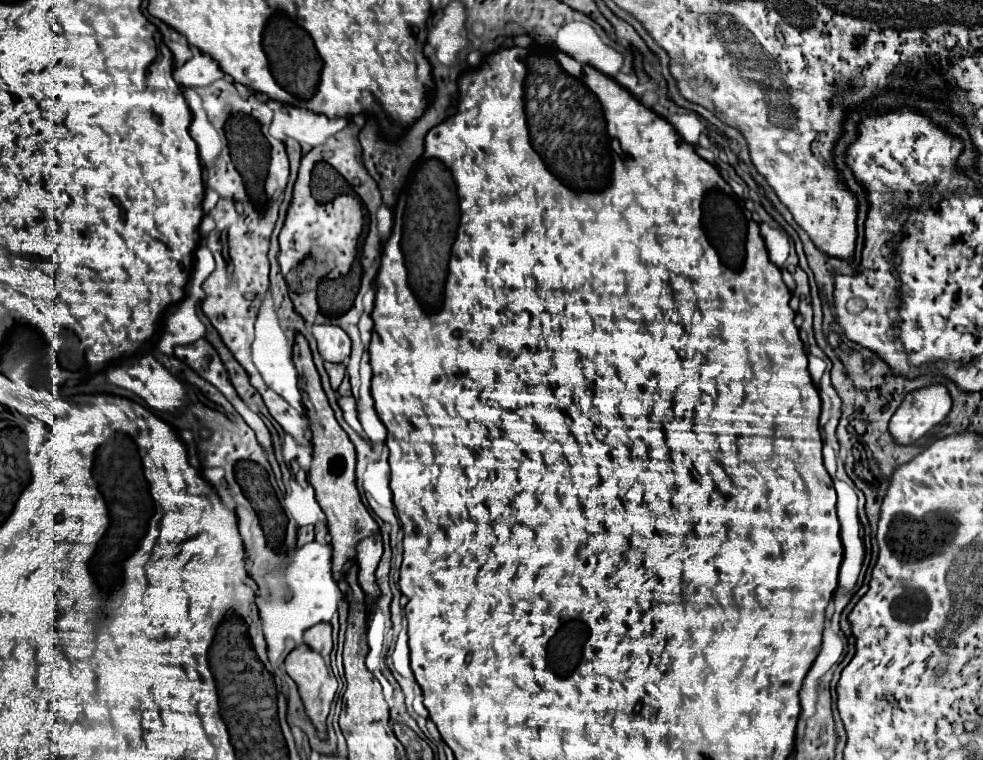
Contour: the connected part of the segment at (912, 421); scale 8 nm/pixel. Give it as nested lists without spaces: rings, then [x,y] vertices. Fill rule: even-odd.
[[[930,385],[908,393],[898,411],[892,415],[888,431],[898,445],[912,445],[934,425],[942,423],[952,407],[944,385]]]

